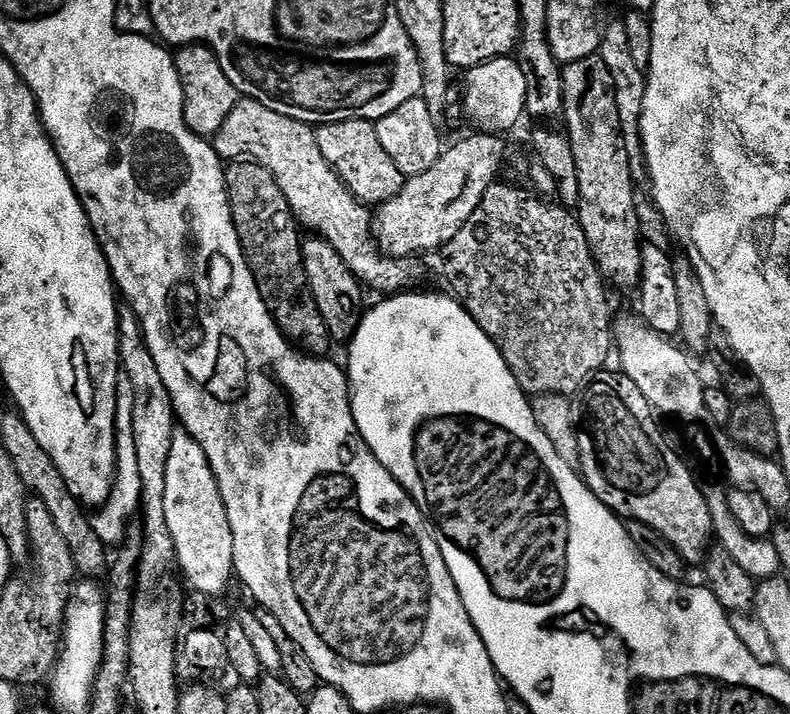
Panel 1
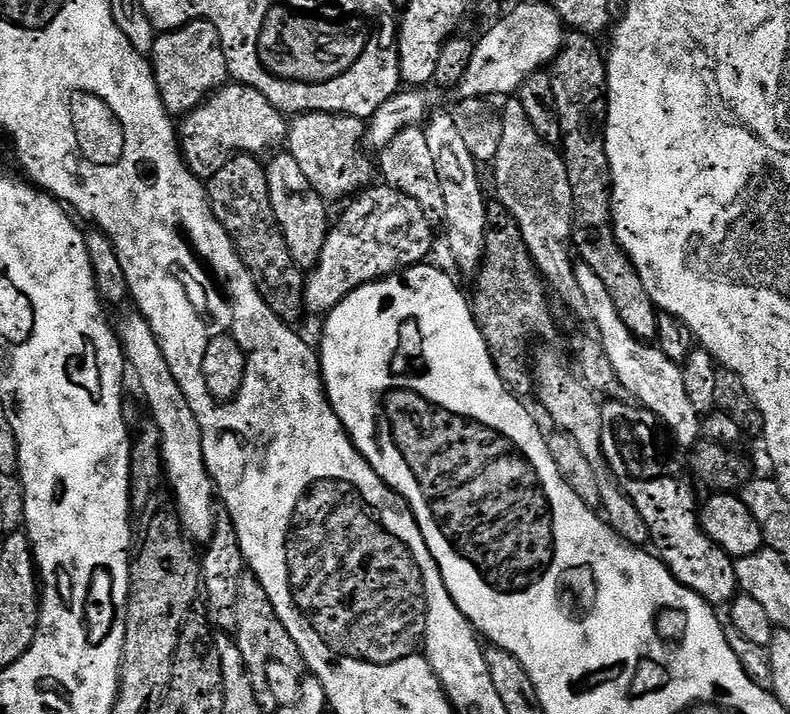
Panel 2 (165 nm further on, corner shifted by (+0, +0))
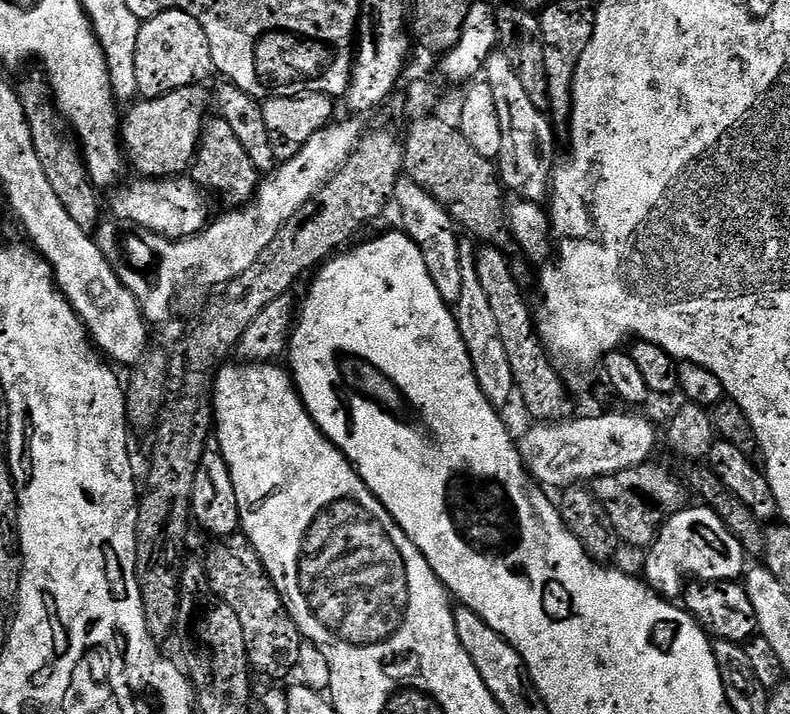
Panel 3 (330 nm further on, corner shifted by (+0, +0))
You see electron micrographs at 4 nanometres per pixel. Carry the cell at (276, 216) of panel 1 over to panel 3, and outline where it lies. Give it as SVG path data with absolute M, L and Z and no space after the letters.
M223 118L216 120L214 126L210 124L205 127L200 138L200 147L196 149L196 158L192 162L190 176L201 188L213 188L224 199L225 209L242 209L253 201L256 189L262 181L262 173L251 162L250 155L239 142L229 122Z

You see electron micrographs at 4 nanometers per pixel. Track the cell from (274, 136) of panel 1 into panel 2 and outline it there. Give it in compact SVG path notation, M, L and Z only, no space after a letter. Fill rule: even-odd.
M229 82L183 117L178 128L184 162L200 180L208 181L234 154L271 153L288 139L289 121L258 90ZM184 124L184 125L183 125ZM280 144L280 145L279 145ZM272 148L272 149L271 149Z

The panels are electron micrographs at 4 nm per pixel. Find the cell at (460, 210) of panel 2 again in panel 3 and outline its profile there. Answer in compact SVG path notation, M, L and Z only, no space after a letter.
M461 239L459 268L462 270L462 286L459 301L454 306L454 315L467 352L471 356L472 368L482 394L486 394L491 404L503 406L517 391L516 379L510 366L510 358L506 354L506 346L502 346L502 338L498 334L498 321L494 318L494 310L490 310L488 295L478 281L475 249L475 243L471 239Z

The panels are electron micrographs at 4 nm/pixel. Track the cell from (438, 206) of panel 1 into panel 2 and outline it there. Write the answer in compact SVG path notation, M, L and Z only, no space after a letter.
M387 186L369 187L351 201L352 204L340 216L340 221L331 225L325 245L322 246L319 263L307 273L304 282L305 313L323 317L346 299L355 288L361 288L372 280L394 276L415 264L423 264L432 252L432 224L429 213L414 198L402 194L397 188Z

